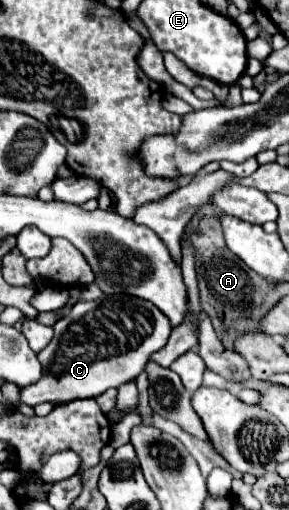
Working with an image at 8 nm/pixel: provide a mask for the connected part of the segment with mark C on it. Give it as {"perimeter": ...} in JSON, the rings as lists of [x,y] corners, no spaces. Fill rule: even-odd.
{"perimeter":[[[103,295],[95,301],[79,301],[53,329],[55,335],[49,347],[37,353],[45,375],[21,389],[21,401],[31,407],[45,401],[69,403],[99,397],[109,387],[133,381],[145,369],[149,355],[159,351],[171,335],[169,319],[153,303],[129,295]]]}

